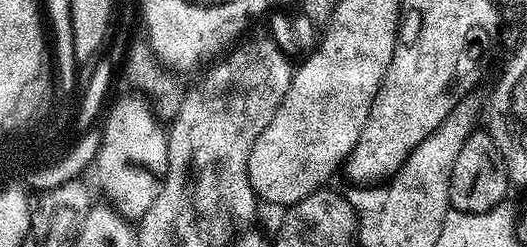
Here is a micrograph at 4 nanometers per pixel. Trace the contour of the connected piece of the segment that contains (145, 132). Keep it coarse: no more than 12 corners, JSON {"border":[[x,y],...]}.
{"border":[[144,95],[108,105],[95,161],[131,222],[159,198],[169,134]]}

